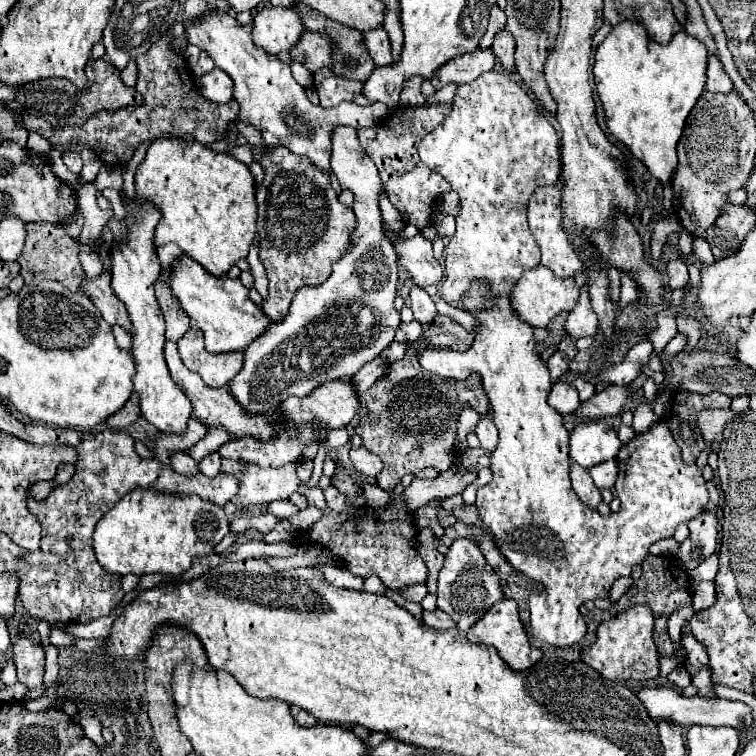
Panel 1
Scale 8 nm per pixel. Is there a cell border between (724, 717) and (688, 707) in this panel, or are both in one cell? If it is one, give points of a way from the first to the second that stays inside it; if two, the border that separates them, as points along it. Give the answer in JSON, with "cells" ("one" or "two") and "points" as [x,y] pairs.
{"cells":"one","points":[[706,716]]}

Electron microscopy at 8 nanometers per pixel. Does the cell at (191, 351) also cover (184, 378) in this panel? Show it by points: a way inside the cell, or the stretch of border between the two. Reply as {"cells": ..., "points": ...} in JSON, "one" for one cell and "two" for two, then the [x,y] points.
{"cells":"two","points":[[178,343],[178,351],[183,364],[189,370],[201,376],[207,386],[211,388],[228,387]]}

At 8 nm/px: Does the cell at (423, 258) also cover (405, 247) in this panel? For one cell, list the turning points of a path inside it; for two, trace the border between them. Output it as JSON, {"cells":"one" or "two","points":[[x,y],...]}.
{"cells":"one","points":[[414,254]]}

